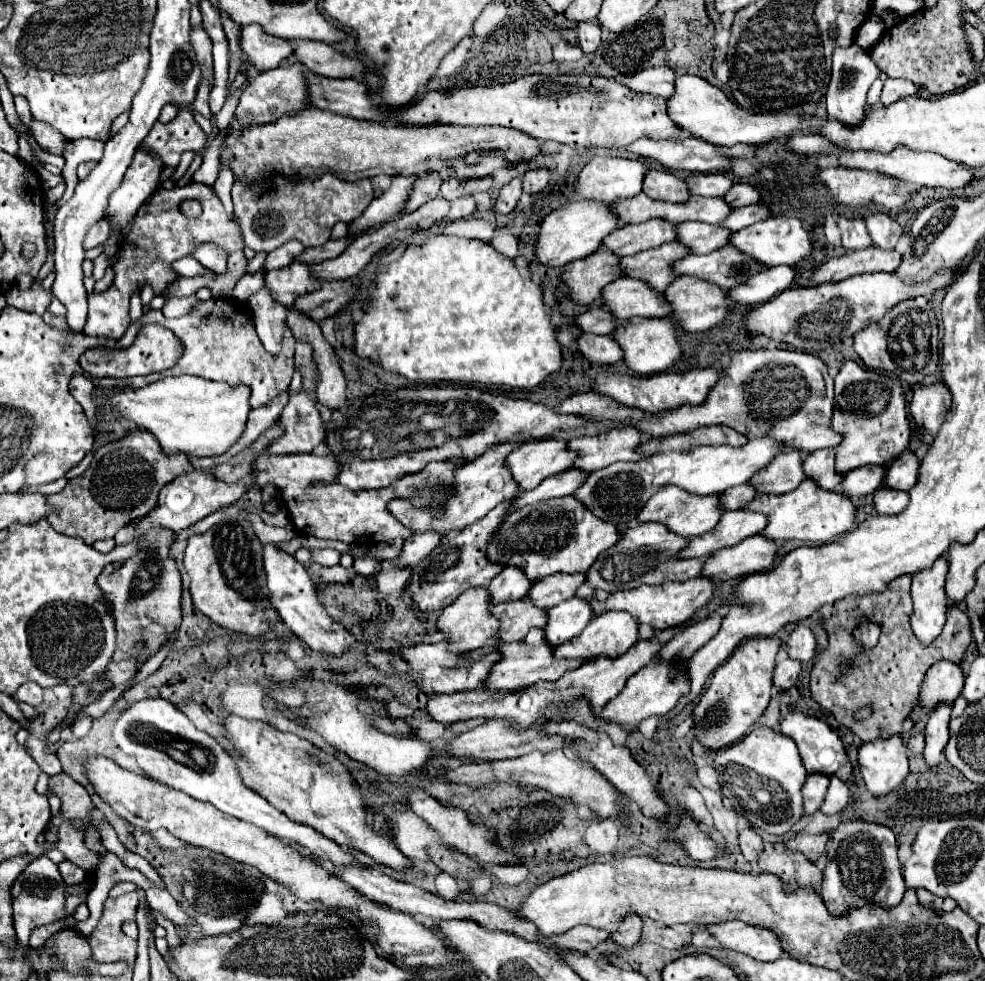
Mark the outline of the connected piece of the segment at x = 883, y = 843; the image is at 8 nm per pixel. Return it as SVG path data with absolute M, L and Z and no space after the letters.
M846 821L840 823L838 829L832 833L832 849L828 851L828 863L824 867L824 881L822 881L822 899L832 915L842 915L846 907L864 907L866 903L874 903L880 907L896 907L902 901L906 891L904 879L900 875L900 863L896 857L896 837L888 827L878 823L864 823L864 821Z

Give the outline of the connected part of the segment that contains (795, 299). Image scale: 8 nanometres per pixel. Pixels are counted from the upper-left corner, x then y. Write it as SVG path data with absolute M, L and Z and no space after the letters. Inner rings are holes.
M954 271L938 273L928 283L910 287L902 283L894 273L864 273L852 275L836 283L822 283L818 287L792 287L778 293L774 299L762 303L760 307L748 311L742 317L742 325L750 335L766 335L770 339L790 343L798 351L818 353L824 347L836 343L844 337L854 337L866 325L876 323L884 313L904 299L914 299L918 295L934 293L946 287L956 277Z

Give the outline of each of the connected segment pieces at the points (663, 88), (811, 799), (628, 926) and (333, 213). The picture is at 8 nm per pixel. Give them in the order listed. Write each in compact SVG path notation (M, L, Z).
M648 67L624 79L624 85L634 93L670 97L674 91L674 71L670 67Z
M822 773L808 775L806 785L802 789L802 793L804 793L804 815L812 815L814 811L820 809L820 805L824 803L828 785L830 785L828 775L822 775Z
M630 915L622 923L618 923L616 931L612 933L612 941L618 943L620 947L628 949L640 941L640 937L642 937L640 933L642 933L642 919L636 915Z
M324 173L314 181L290 181L284 177L274 177L258 187L248 187L244 183L234 183L232 201L234 213L240 221L246 247L256 253L270 253L276 247L296 239L304 247L322 247L330 239L330 231L338 221L352 223L374 199L370 179L342 181L332 173Z

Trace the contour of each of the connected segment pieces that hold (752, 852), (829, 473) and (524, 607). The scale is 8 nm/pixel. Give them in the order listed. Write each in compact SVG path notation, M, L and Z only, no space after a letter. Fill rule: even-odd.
M746 827L744 831L740 831L740 839L738 841L740 841L738 845L740 845L740 851L742 851L744 859L748 863L758 861L758 855L762 853L762 839L754 833L754 829Z
M820 449L810 455L806 455L802 469L808 479L812 479L818 487L834 491L838 483L842 481L842 475L834 471L834 451L832 449Z
M518 599L510 603L500 603L492 607L494 617L500 621L500 629L496 633L498 641L506 643L522 643L532 627L546 625L546 611L538 609L530 599Z

